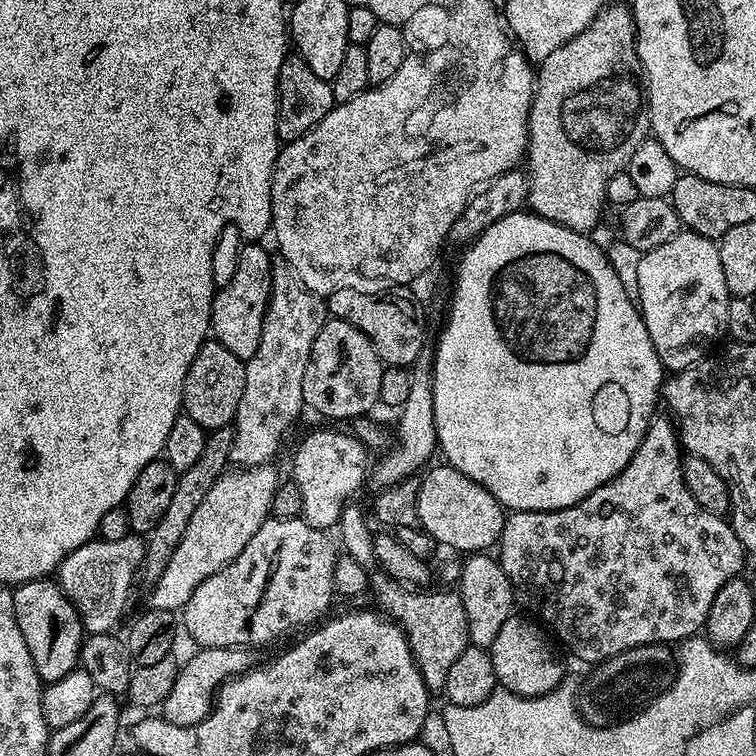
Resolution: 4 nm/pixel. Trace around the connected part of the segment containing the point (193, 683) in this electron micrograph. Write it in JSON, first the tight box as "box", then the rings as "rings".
{"box":[162,648,253,726],"rings":[[[200,648],[180,664],[178,678],[174,678],[174,686],[170,694],[166,694],[162,705],[162,715],[174,726],[194,726],[208,716],[223,684],[233,676],[248,671],[253,667],[253,653],[247,648]]]}

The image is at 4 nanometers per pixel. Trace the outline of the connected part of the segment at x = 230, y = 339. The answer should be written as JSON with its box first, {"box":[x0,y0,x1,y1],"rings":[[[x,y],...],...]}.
{"box":[211,243,274,362],"rings":[[[241,243],[240,253],[236,256],[236,265],[232,268],[232,277],[222,284],[212,298],[211,335],[222,346],[226,346],[230,354],[245,362],[258,350],[258,342],[262,338],[262,322],[266,318],[266,306],[270,302],[272,289],[274,256],[260,244],[263,243]]]}

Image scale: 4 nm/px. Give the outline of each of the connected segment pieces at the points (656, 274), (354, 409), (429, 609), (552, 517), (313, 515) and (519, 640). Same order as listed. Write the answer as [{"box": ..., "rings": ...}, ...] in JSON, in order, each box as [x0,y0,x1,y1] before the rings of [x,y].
[{"box":[635,230,730,374],"rings":[[[681,230],[677,236],[670,238],[670,242],[662,242],[662,246],[643,253],[638,262],[638,290],[635,295],[650,334],[650,342],[654,342],[660,363],[669,373],[675,374],[700,363],[709,351],[707,348],[720,335],[725,335],[726,306],[730,299],[726,274],[722,274],[722,258],[717,241],[702,234]]]},{"box":[302,319,384,422],"rings":[[[325,319],[322,330],[318,330],[318,338],[314,338],[310,362],[306,362],[306,374],[302,378],[304,403],[318,415],[329,416],[332,420],[351,422],[367,417],[371,413],[368,411],[377,407],[378,386],[384,370],[379,354],[362,330],[345,320]]]},{"box":[370,574,470,694],"rings":[[[383,574],[373,575],[370,580],[370,596],[376,599],[375,607],[388,619],[399,623],[410,642],[416,665],[420,668],[429,693],[440,694],[446,686],[446,674],[450,674],[450,666],[454,666],[458,654],[470,646],[466,610],[460,601],[459,591],[424,591],[428,590],[409,590],[401,581]]]},{"box":[498,415,746,666],"rings":[[[657,415],[648,424],[638,450],[630,458],[627,466],[613,480],[594,490],[586,499],[569,508],[559,508],[553,512],[512,512],[504,521],[504,529],[498,541],[498,559],[502,570],[506,570],[506,578],[510,578],[515,599],[519,603],[521,600],[541,625],[549,624],[556,631],[555,639],[560,639],[578,659],[585,660],[588,666],[595,666],[601,660],[608,660],[611,656],[622,654],[639,644],[672,646],[697,635],[708,620],[710,605],[718,595],[718,590],[722,590],[726,582],[745,571],[743,568],[746,553],[742,542],[738,542],[731,523],[725,517],[710,514],[710,510],[702,510],[702,506],[694,502],[690,490],[686,490],[680,437],[675,423],[667,415],[664,416]]]},{"box":[291,428,370,530],"rings":[[[320,428],[312,432],[296,448],[296,457],[292,460],[291,479],[302,490],[302,519],[315,528],[332,530],[337,527],[343,508],[353,499],[352,496],[364,484],[364,475],[369,475],[370,460],[368,464],[369,449],[363,442],[353,436],[351,431],[335,432],[332,428]]]},{"box":[490,614,565,696],"rings":[[[513,614],[506,622],[502,622],[502,630],[498,630],[498,638],[494,638],[490,655],[499,687],[519,696],[541,696],[565,683],[564,664],[552,649],[553,641],[548,641],[540,633],[541,625],[528,620]]]}]

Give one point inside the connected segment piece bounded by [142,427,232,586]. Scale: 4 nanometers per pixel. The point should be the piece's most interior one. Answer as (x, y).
(191, 485)

